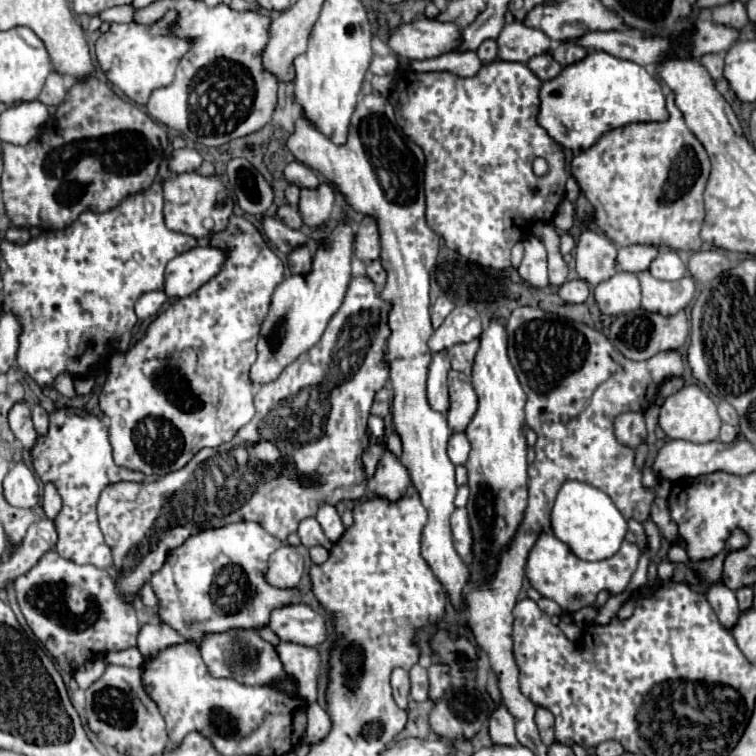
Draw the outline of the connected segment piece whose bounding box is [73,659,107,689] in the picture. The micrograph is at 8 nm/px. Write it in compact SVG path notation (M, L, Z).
M87 661L85 665L81 665L77 671L75 671L75 681L79 683L79 687L81 689L87 689L89 685L93 685L101 675L103 675L103 671L105 671L105 663L103 661Z

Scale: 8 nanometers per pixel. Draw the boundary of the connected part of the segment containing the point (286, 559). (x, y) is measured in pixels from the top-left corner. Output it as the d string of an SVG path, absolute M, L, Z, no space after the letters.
M281 545L269 557L267 581L275 587L295 587L303 573L303 557L291 545Z

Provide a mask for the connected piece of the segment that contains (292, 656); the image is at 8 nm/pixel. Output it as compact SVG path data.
M281 643L277 647L277 653L283 661L285 671L297 679L297 683L299 683L297 693L307 703L315 703L317 679L321 673L319 651L315 647L305 647L305 645L297 645L297 643Z

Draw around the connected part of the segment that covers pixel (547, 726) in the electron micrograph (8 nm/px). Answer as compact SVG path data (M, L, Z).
M537 707L537 713L535 713L535 723L537 723L537 729L541 733L541 741L545 745L551 745L555 741L553 737L553 715L543 709L543 707Z

